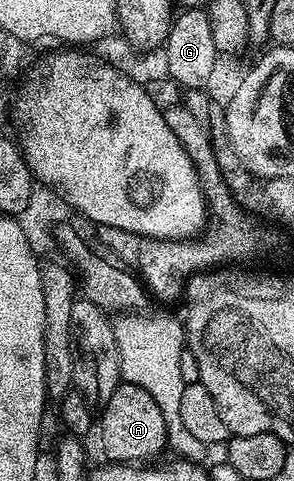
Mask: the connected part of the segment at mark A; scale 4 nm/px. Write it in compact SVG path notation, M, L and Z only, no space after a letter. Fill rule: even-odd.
M122 381L116 388L115 392L111 392L111 396L104 399L102 410L99 410L99 429L102 432L103 452L105 458L113 464L145 464L153 458L162 449L166 449L165 425L163 424L163 412L159 412L159 404L155 404L155 400L151 400L151 395L143 392L143 388L139 388L135 384Z

